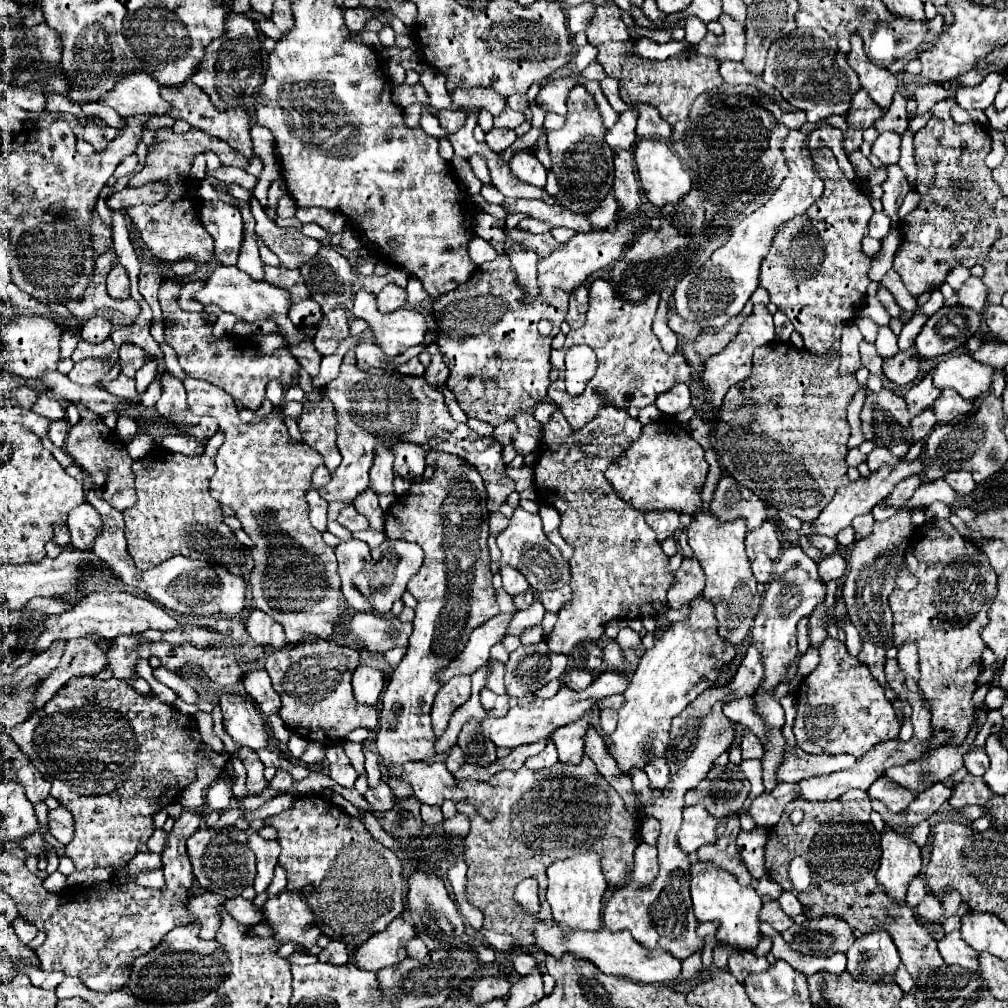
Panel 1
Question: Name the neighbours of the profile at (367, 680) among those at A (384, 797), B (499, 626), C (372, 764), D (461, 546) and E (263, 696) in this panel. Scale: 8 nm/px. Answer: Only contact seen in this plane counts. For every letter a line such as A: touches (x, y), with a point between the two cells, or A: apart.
A: apart
B: apart
C: apart
D: touches (382, 693)
E: apart

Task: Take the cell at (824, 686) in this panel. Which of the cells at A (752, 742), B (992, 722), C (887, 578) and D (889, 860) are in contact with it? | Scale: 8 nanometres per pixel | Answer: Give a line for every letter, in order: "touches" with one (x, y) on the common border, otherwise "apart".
A: apart
B: apart
C: touches (870, 672)
D: apart

